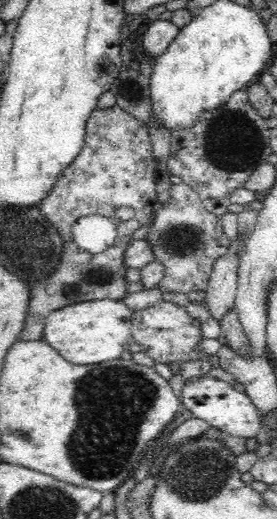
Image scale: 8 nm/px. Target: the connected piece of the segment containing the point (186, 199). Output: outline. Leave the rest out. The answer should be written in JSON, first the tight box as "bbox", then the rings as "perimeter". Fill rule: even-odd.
{"bbox":[145,181,231,292],"perimeter":[[[181,181],[172,184],[170,191],[171,200],[155,206],[155,217],[145,235],[145,239],[151,243],[154,258],[165,265],[164,276],[157,286],[161,292],[206,292],[213,265],[228,251],[231,240],[225,235],[220,218],[205,208],[191,185]]]}

